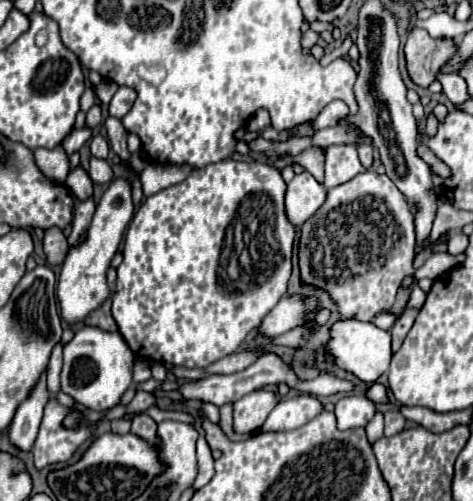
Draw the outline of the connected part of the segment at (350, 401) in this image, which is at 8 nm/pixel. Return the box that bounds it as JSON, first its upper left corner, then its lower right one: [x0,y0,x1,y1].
[336,396,376,430]

